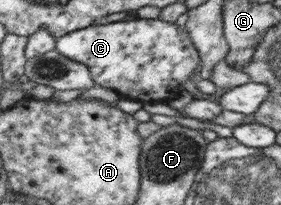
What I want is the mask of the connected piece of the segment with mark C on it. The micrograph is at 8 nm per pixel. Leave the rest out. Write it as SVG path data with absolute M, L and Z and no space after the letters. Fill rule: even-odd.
M132 19L91 25L59 37L57 52L85 64L99 87L113 89L121 98L143 103L169 102L200 63L201 56L186 26L160 19Z

